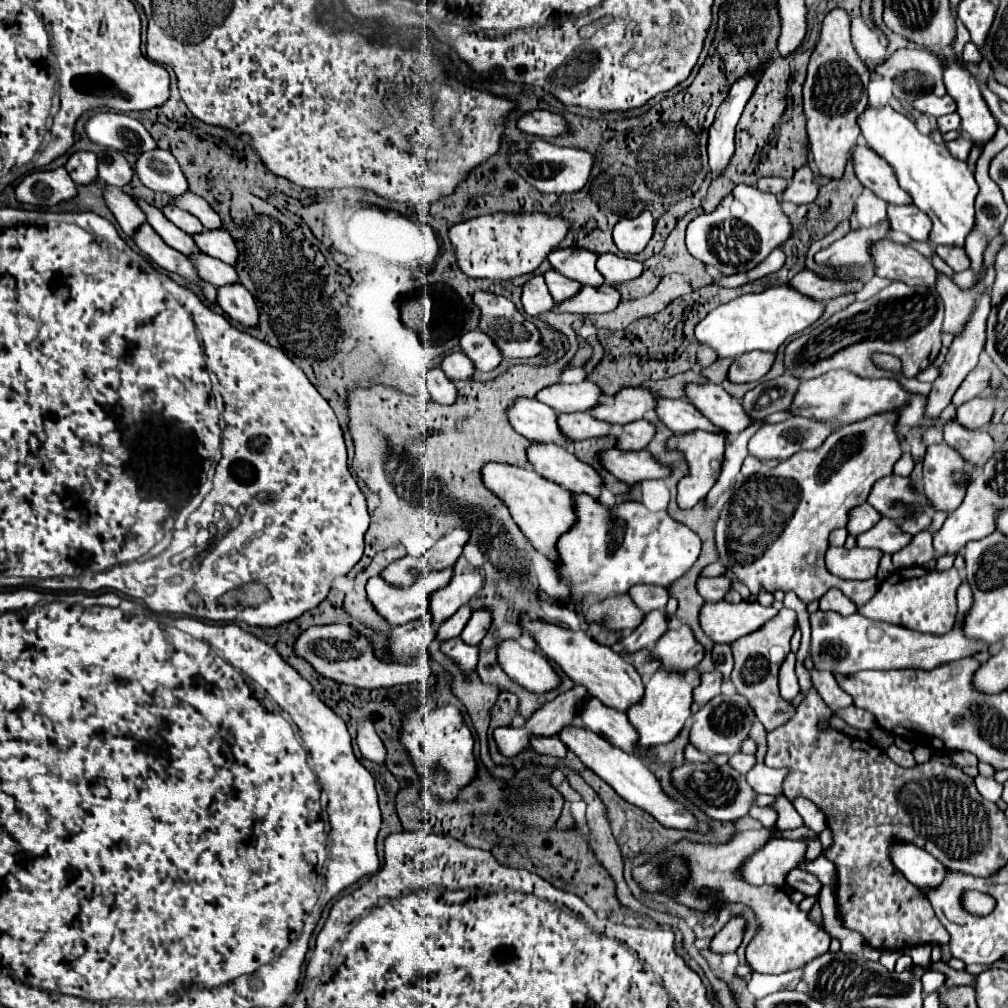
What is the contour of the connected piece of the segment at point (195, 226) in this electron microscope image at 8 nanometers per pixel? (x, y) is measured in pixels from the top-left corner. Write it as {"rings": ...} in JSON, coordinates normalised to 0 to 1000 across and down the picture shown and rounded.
{"rings":[[[164,204],[162,206],[162,212],[166,214],[166,218],[170,218],[176,226],[180,226],[182,230],[186,230],[186,232],[197,232],[199,228],[201,228],[201,224],[199,224],[199,220],[195,220],[195,216],[191,214],[191,212],[188,212],[188,210],[182,210],[180,206],[176,206],[176,204]]]}

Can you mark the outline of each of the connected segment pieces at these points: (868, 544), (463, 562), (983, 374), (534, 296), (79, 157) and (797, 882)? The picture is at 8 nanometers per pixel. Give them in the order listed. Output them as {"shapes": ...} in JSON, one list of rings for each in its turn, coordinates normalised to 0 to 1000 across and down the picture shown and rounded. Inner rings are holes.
{"shapes":[[[[874,514],[870,522],[860,526],[858,530],[850,532],[850,538],[854,544],[872,544],[876,548],[890,548],[898,544],[906,536],[904,530],[896,528],[888,516]]],[[[457,552],[451,560],[449,573],[445,581],[434,585],[428,591],[428,609],[430,621],[438,621],[447,609],[451,609],[457,601],[461,601],[479,581],[479,569],[475,563],[467,562],[461,552]]],[[[967,365],[957,375],[957,379],[953,381],[953,385],[947,389],[945,401],[951,403],[951,401],[967,395],[969,391],[975,391],[979,387],[979,383],[981,383],[981,377],[983,377],[983,367],[981,365]]],[[[529,274],[521,284],[519,284],[519,294],[517,300],[521,304],[521,310],[525,313],[535,313],[541,310],[547,310],[551,306],[551,298],[545,292],[545,286],[541,284],[539,274]]],[[[76,151],[66,161],[66,171],[78,185],[88,185],[96,181],[96,155],[92,151]]],[[[793,861],[783,865],[781,875],[785,879],[789,879],[789,883],[793,883],[801,889],[811,889],[814,885],[814,875],[805,865],[799,865],[799,863],[793,863]]]]}

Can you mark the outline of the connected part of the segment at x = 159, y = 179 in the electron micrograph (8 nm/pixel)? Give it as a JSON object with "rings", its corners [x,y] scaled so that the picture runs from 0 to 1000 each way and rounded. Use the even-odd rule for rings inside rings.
{"rings":[[[150,149],[138,155],[134,171],[138,179],[160,192],[168,192],[170,196],[176,196],[186,190],[186,177],[182,175],[176,159],[166,149]],[[152,161],[152,167],[150,167]]]}

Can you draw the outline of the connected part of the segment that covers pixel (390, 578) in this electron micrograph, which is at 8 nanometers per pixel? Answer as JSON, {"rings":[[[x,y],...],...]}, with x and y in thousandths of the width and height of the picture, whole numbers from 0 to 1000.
{"rings":[[[394,556],[394,558],[386,560],[386,562],[378,567],[378,571],[380,571],[384,577],[388,577],[390,581],[406,581],[406,579],[410,579],[410,575],[414,573],[414,569],[412,569],[410,565],[402,565],[402,563],[400,563],[400,556]]]}

